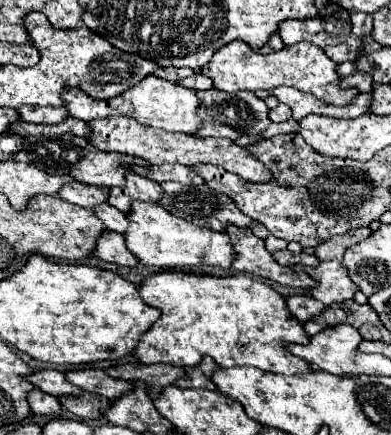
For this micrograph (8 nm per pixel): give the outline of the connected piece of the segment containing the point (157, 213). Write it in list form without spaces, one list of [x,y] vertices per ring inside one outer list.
[[[134,202],[134,208],[128,214],[128,220],[130,220],[130,226],[124,232],[126,244],[130,252],[144,266],[156,266],[156,268],[168,268],[168,270],[174,270],[174,268],[200,270],[210,266],[210,268],[230,270],[236,260],[236,252],[230,244],[228,234],[194,226],[182,218],[172,216],[160,204]]]

